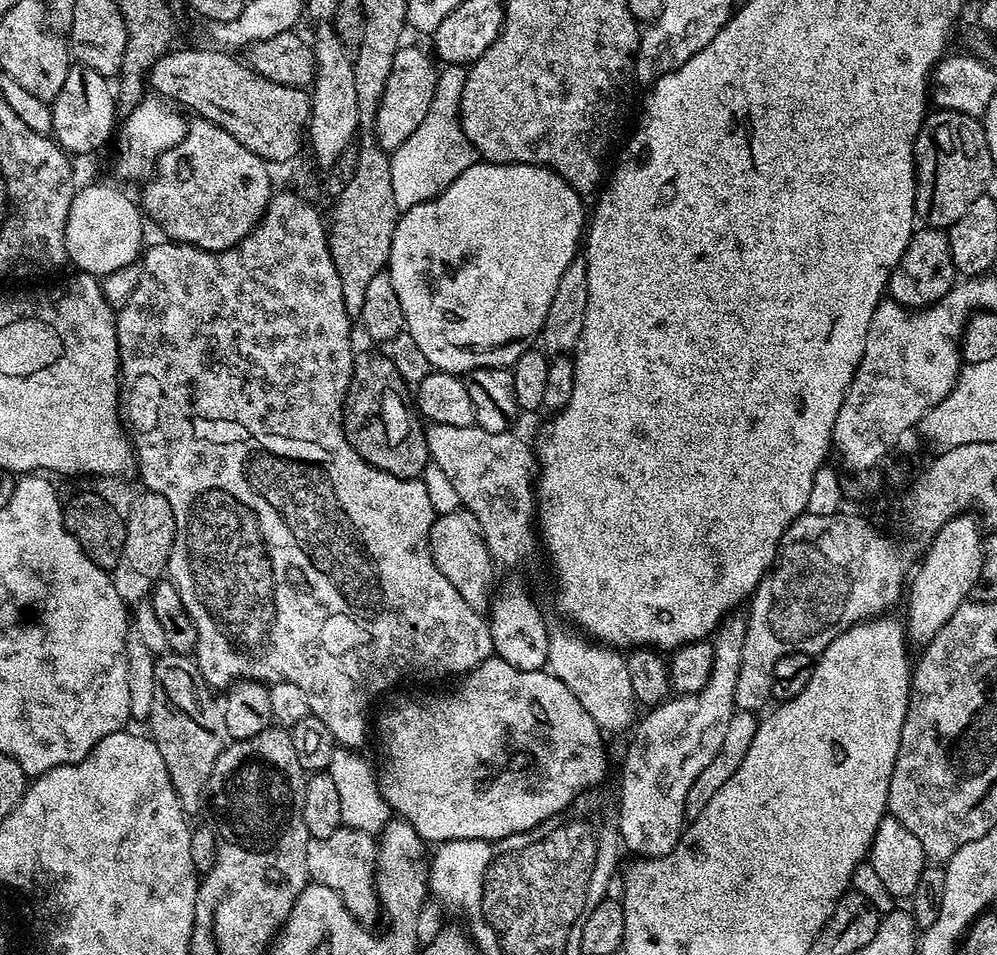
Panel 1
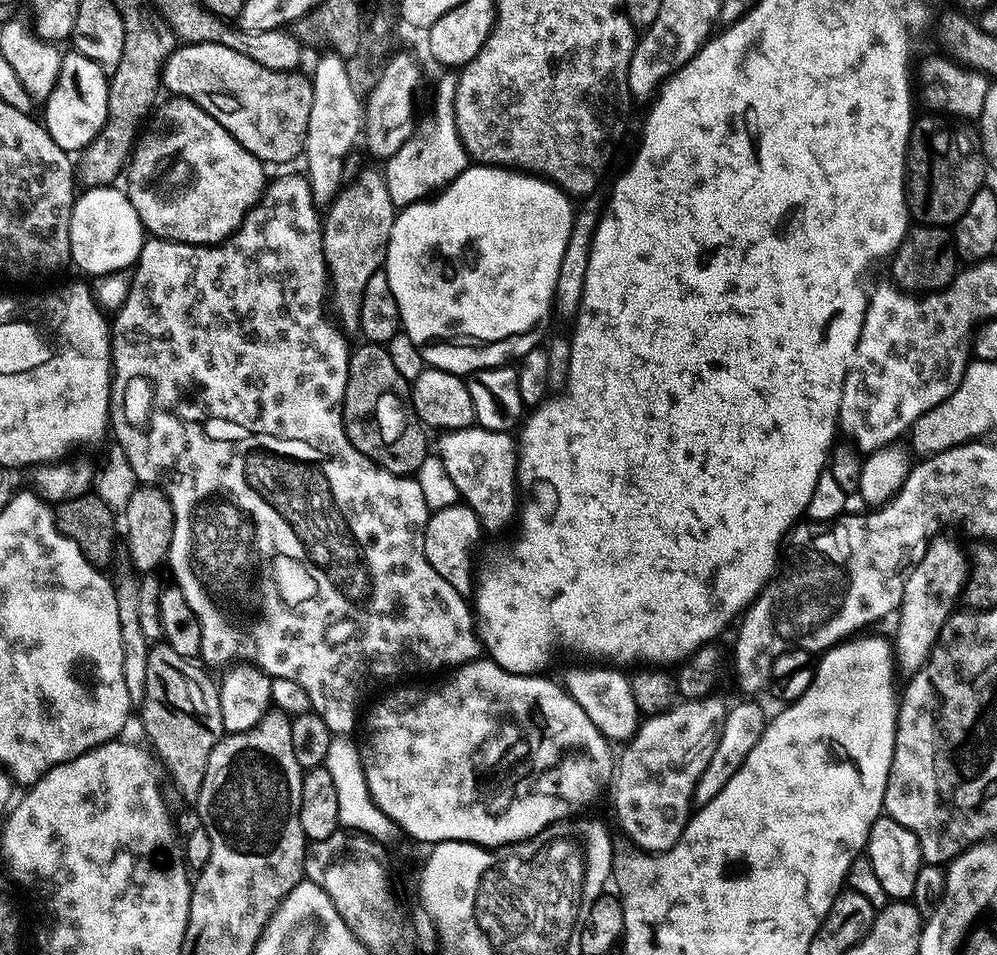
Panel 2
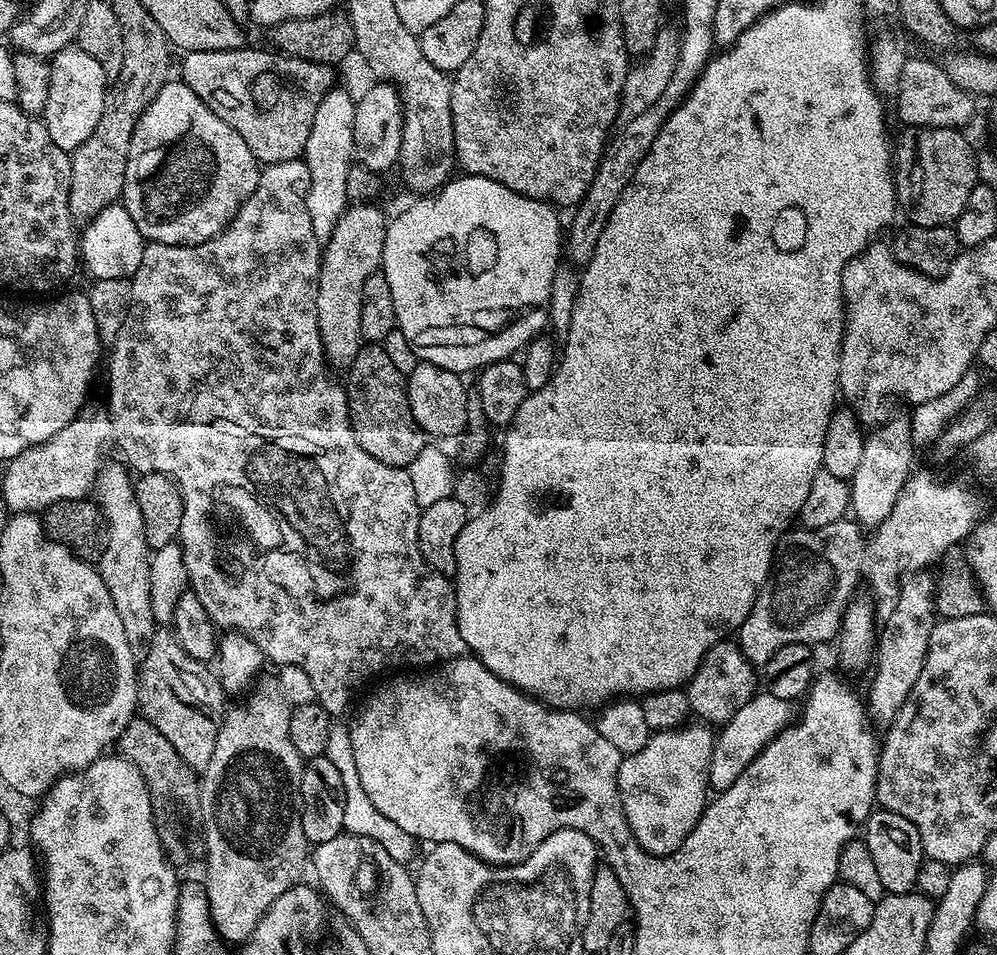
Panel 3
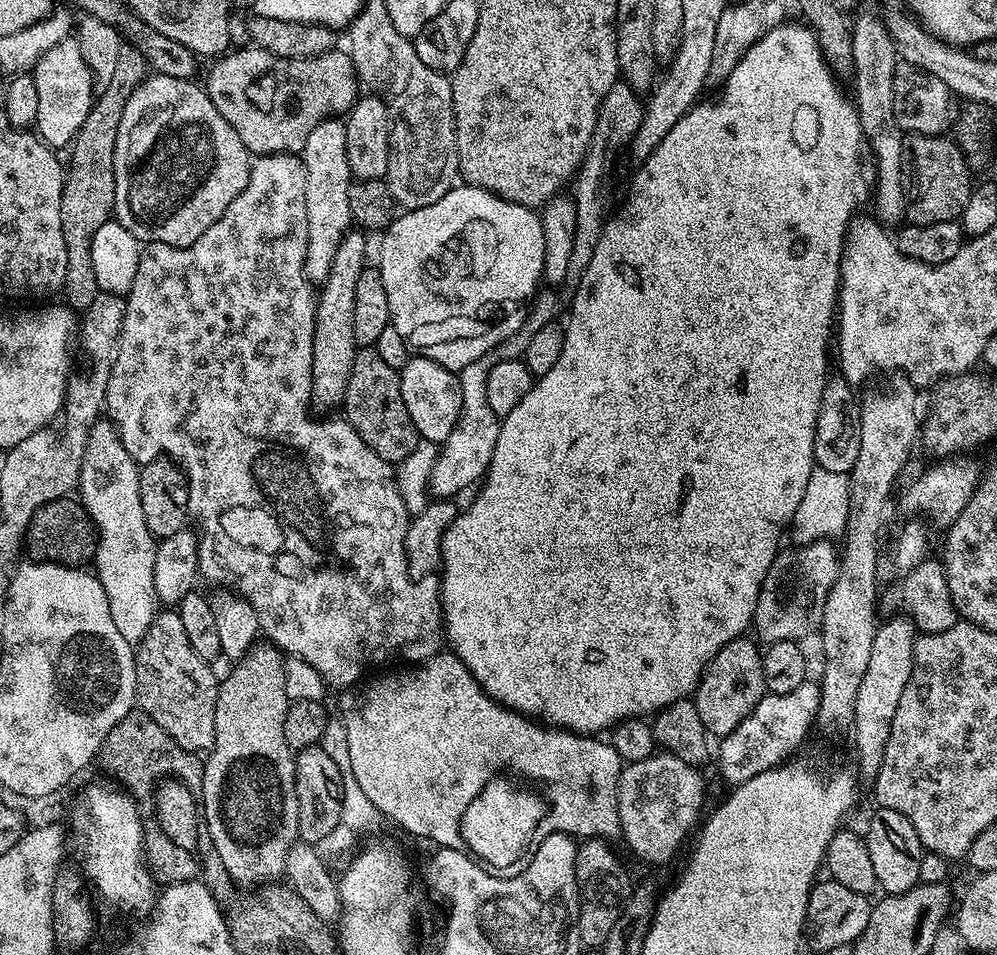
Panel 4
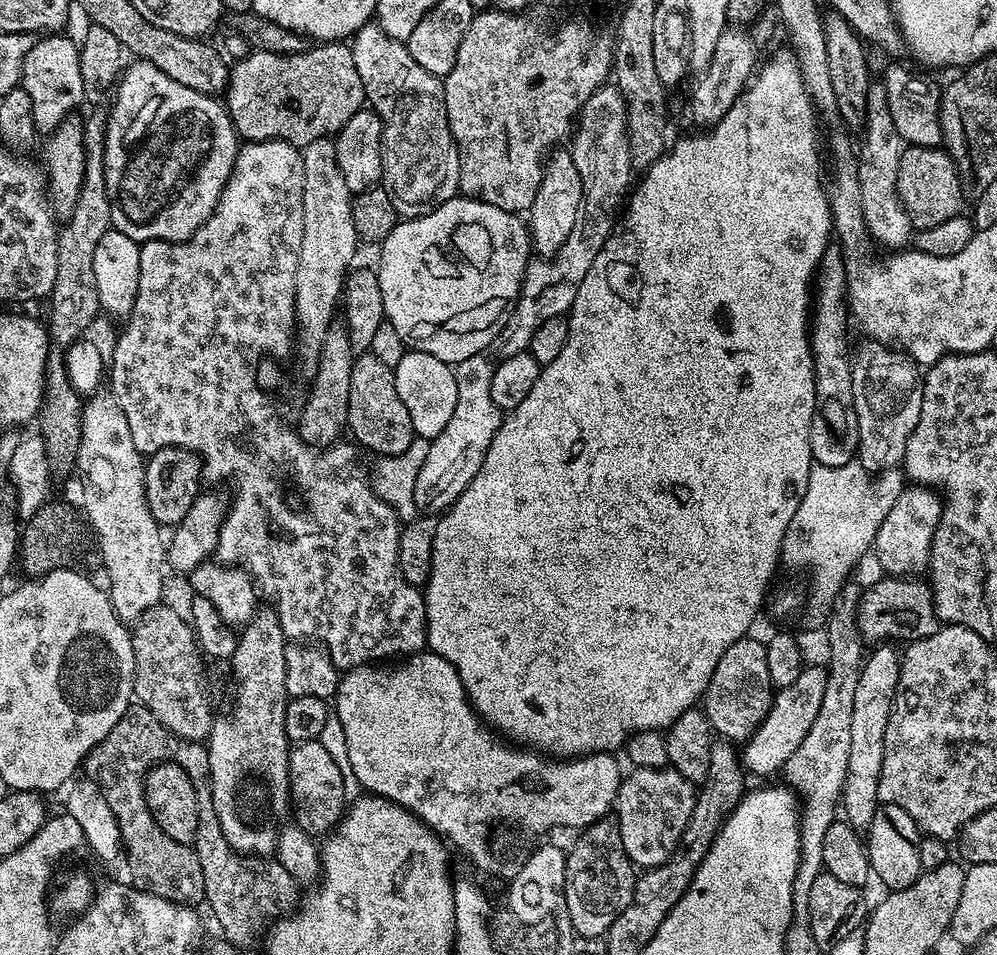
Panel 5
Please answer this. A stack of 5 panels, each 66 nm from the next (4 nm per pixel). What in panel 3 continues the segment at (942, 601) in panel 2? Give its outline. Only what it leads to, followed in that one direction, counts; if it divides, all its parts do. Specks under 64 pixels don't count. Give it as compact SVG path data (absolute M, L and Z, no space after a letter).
M931 571L913 572L901 583L898 591L895 593L894 601L896 605L892 608L892 613L888 616L888 621L883 621L876 637L876 646L874 649L874 668L876 664L876 673L872 676L872 685L866 692L866 707L873 725L887 726L894 722L902 702L910 698L910 690L914 690L914 682L918 682L918 674L922 674L922 666L926 662L926 654L930 646L930 634L932 627L936 625L938 616L936 613L936 585L937 581Z

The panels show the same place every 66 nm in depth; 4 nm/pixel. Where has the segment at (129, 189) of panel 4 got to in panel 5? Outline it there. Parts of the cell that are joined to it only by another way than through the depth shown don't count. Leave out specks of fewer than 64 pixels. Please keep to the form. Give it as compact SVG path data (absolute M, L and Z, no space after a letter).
M133 59L131 63L123 69L114 89L116 101L113 102L112 108L107 109L108 125L106 126L106 138L104 139L104 177L106 178L106 194L110 204L112 228L137 242L146 240L171 240L173 242L188 240L204 225L206 218L210 218L210 214L215 210L218 198L234 170L234 162L238 151L238 133L228 116L227 107L217 97L207 96L198 90L190 90L190 86L182 86L182 82L174 82L174 78L162 74L162 70L158 70L158 66L154 66L149 60Z

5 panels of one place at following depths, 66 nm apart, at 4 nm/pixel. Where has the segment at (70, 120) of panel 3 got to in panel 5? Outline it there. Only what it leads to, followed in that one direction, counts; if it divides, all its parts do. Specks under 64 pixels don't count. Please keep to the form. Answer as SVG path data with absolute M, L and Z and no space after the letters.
M48 34L37 39L36 45L26 54L22 62L20 87L30 94L34 126L37 133L47 134L73 115L72 108L82 104L82 70L80 69L80 49L75 39L64 34Z

